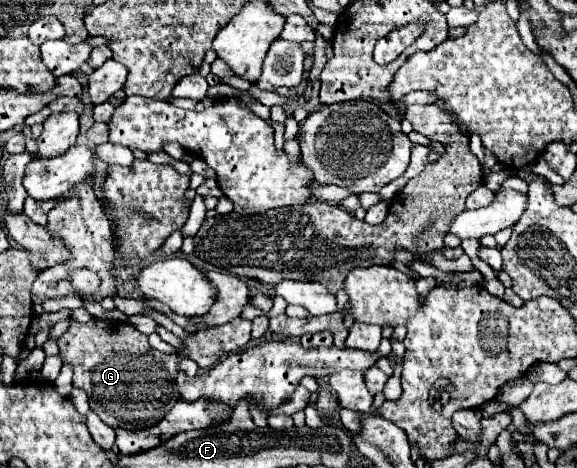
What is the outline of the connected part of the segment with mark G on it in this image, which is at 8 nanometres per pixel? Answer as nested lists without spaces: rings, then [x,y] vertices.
[[[92,318],[86,324],[70,322],[68,332],[58,338],[58,356],[64,364],[72,364],[74,368],[74,386],[82,388],[88,394],[90,410],[98,412],[102,422],[110,424],[112,428],[120,426],[126,430],[134,428],[148,428],[162,420],[166,412],[178,402],[178,390],[174,388],[174,376],[178,374],[178,356],[176,354],[162,354],[150,348],[148,338],[138,332],[128,322],[114,322],[114,320],[96,320]]]

